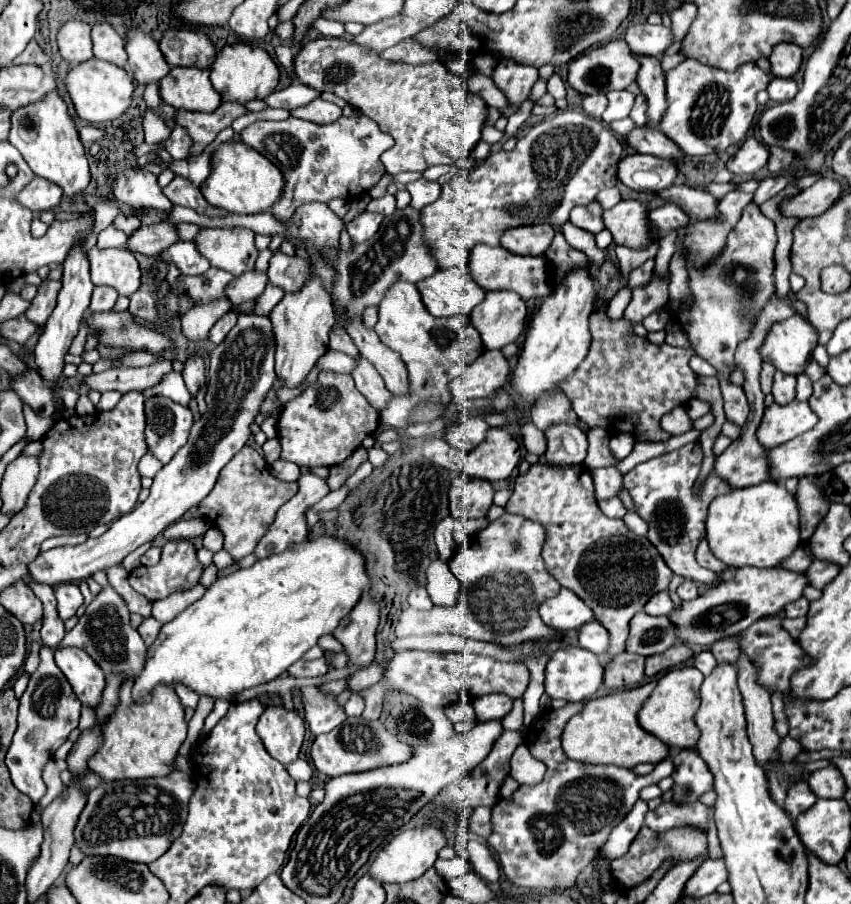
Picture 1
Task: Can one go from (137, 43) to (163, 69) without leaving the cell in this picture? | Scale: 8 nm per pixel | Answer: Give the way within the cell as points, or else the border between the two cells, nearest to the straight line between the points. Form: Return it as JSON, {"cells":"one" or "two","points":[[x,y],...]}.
{"cells":"one","points":[[147,67]]}

